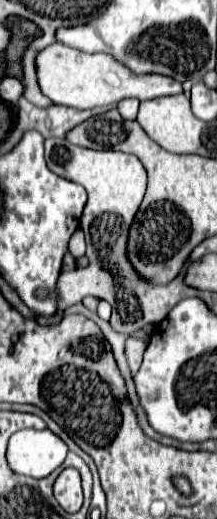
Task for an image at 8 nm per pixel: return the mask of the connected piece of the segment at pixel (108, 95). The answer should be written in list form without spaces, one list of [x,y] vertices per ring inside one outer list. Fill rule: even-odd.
[[[51,43],[35,55],[35,71],[37,71],[37,83],[41,93],[53,103],[73,107],[73,109],[91,109],[99,105],[117,105],[123,99],[117,105],[117,109],[125,119],[137,117],[139,101],[183,93],[181,83],[175,81],[173,77],[163,77],[163,75],[137,77],[131,75],[129,69],[125,69],[125,65],[113,61],[113,57],[105,57],[101,53],[97,55],[81,53],[61,43]],[[127,97],[137,97],[137,99],[127,99]]]

